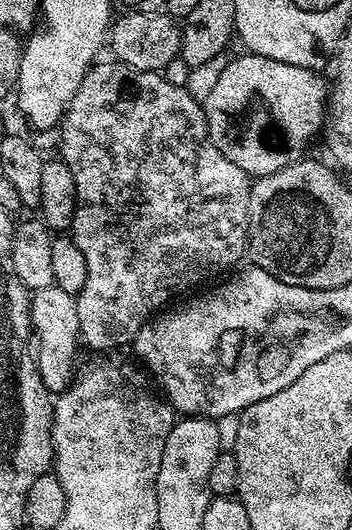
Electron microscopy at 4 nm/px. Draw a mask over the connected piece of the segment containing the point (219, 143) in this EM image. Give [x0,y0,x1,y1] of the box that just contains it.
[202,53,330,178]

